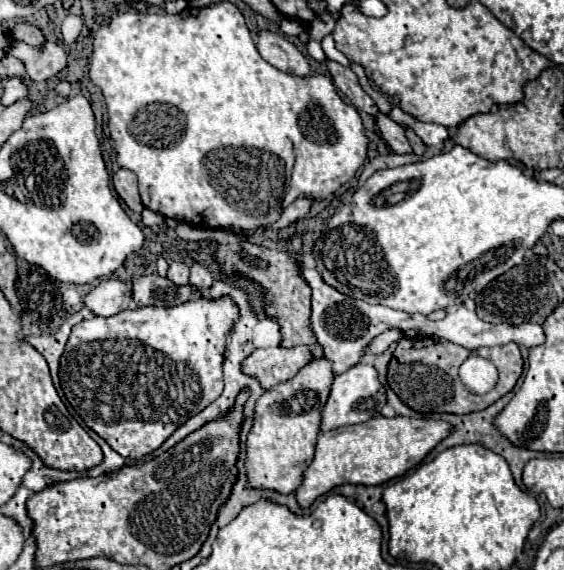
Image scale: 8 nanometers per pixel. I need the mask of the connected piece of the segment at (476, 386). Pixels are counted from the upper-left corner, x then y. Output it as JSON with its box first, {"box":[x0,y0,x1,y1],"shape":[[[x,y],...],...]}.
{"box":[459,356,498,395],"shape":[[[472,356],[459,367],[459,379],[471,393],[483,395],[497,383],[498,371],[492,362],[479,356]]]}

